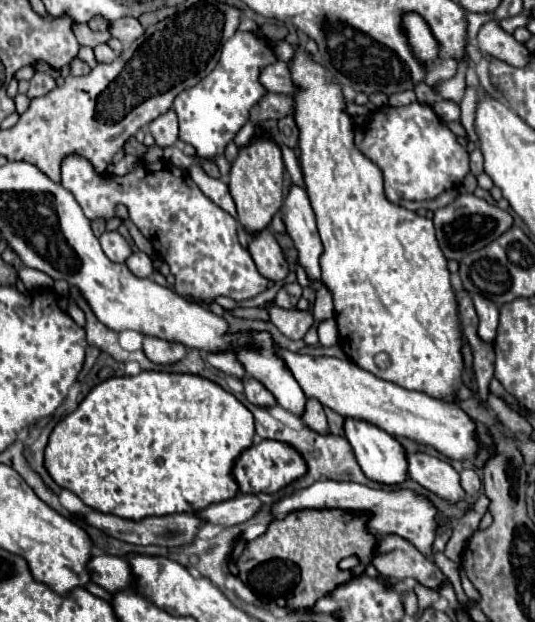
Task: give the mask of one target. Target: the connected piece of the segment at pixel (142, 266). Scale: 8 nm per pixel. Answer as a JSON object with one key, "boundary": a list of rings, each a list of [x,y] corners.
{"boundary":[[[138,251],[138,253],[132,253],[128,259],[126,259],[126,265],[128,269],[136,275],[136,277],[150,277],[152,275],[152,259]]]}

